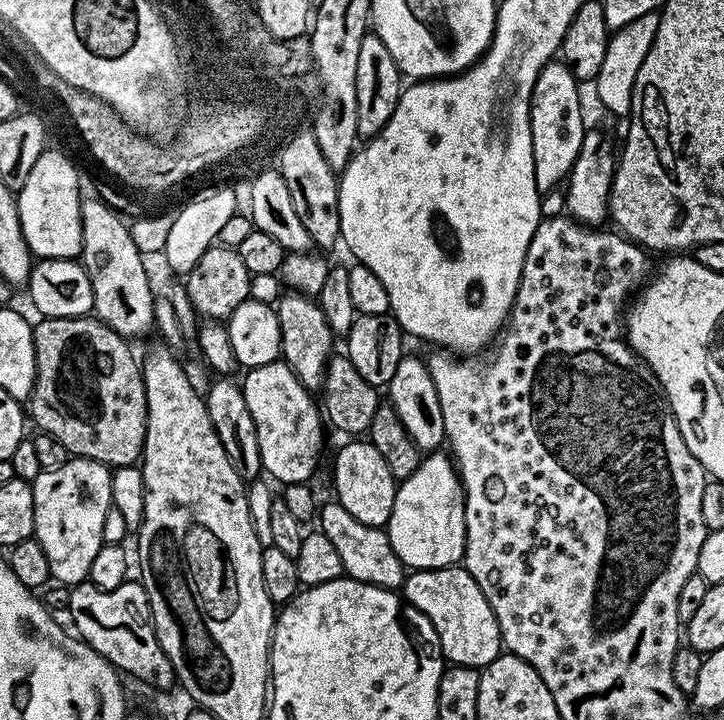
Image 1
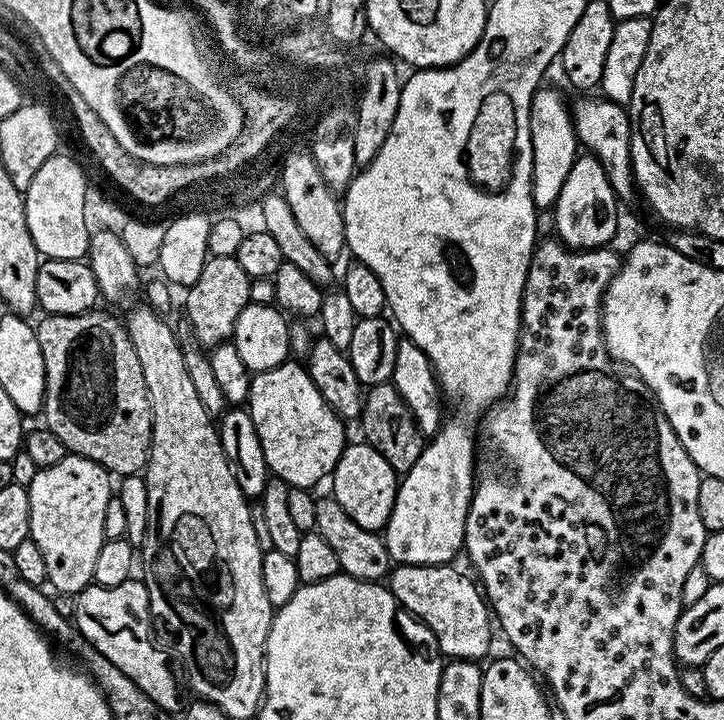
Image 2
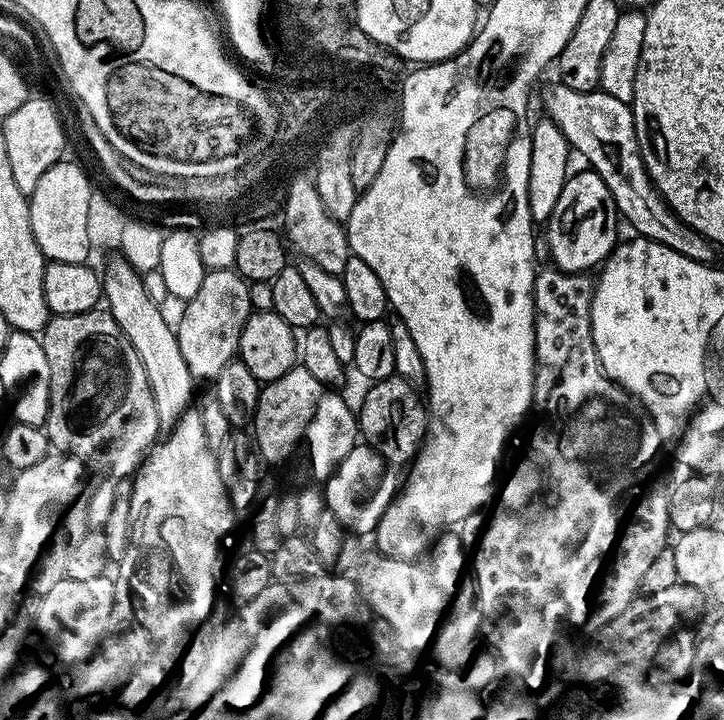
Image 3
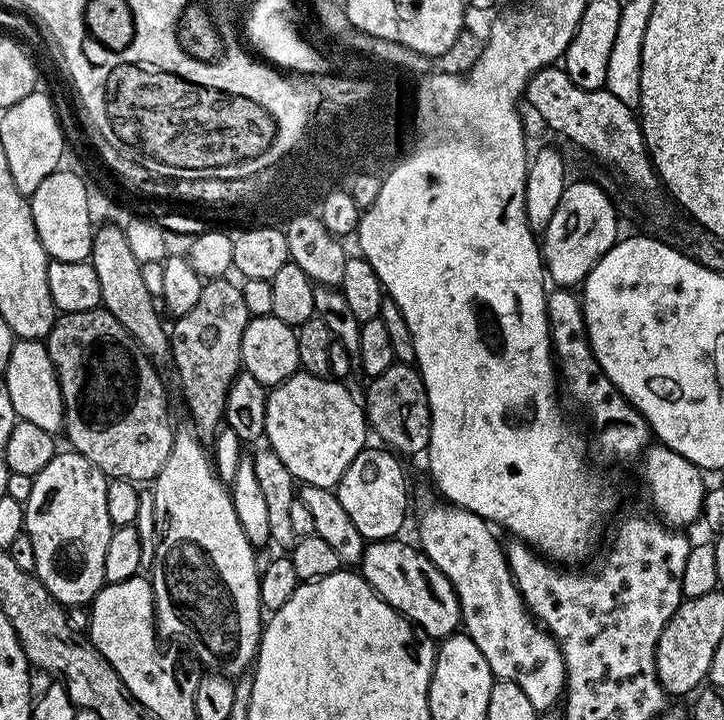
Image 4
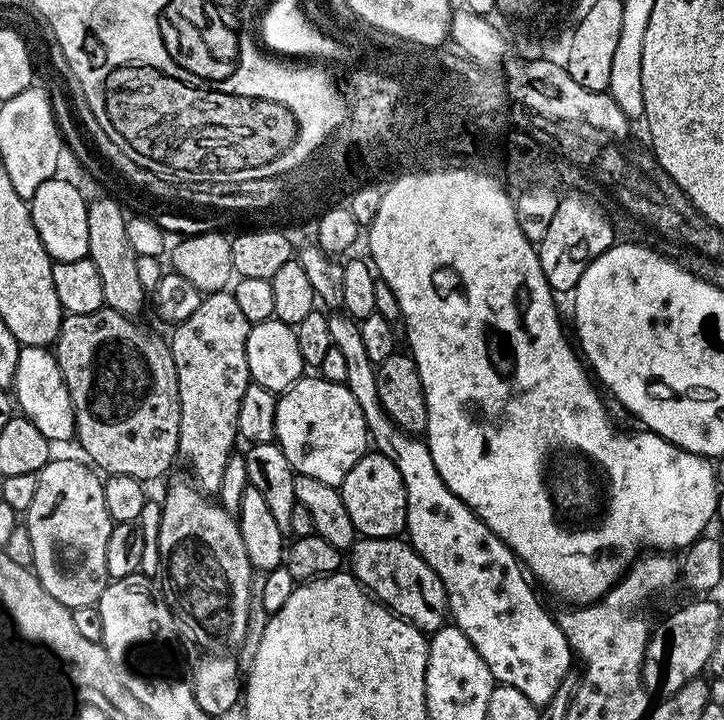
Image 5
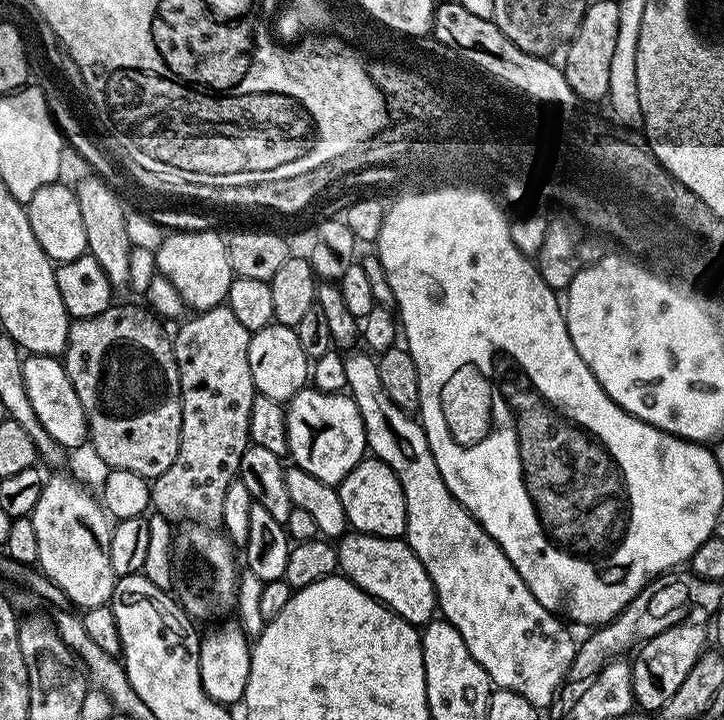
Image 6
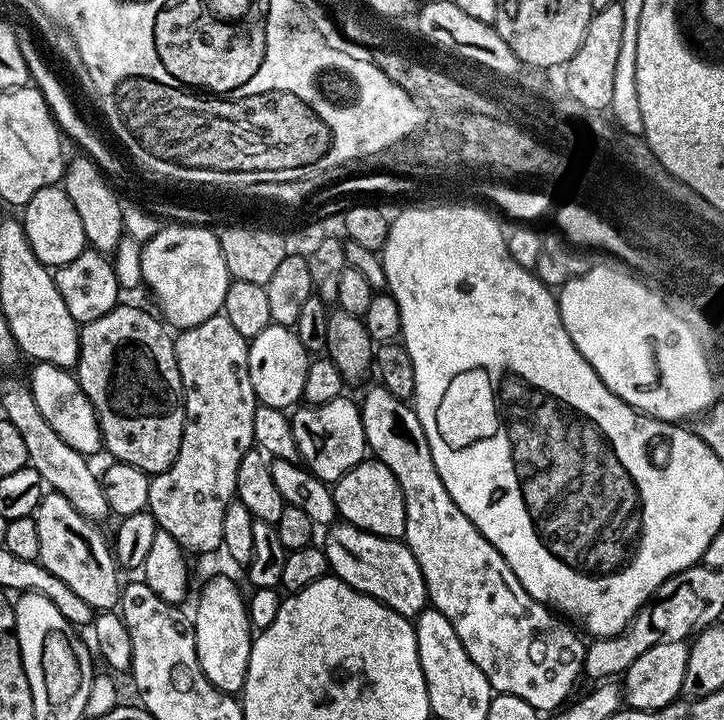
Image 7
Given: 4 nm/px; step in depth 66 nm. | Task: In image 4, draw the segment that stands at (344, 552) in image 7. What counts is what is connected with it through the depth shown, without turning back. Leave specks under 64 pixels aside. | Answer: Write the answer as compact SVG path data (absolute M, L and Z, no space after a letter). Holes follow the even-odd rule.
M403 539L373 540L364 549L358 565L364 581L371 586L394 611L406 617L425 637L451 636L461 627L460 603L454 586L430 562L419 547L403 544Z

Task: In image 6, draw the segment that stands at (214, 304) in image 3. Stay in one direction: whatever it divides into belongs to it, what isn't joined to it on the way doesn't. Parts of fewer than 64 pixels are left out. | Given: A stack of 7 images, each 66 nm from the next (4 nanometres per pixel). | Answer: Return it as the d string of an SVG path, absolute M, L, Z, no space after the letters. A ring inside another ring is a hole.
M226 306L207 308L204 312L196 312L190 316L179 325L181 328L174 332L172 342L180 375L182 398L182 434L178 446L178 458L174 458L170 470L166 470L151 481L151 507L156 514L164 516L171 522L185 520L212 526L220 519L222 501L226 499L226 486L230 486L230 482L237 479L242 454L250 443L248 439L250 406L258 394L254 378L250 378L248 351L252 333L246 330L246 326L242 326L242 322L238 322L234 310Z

